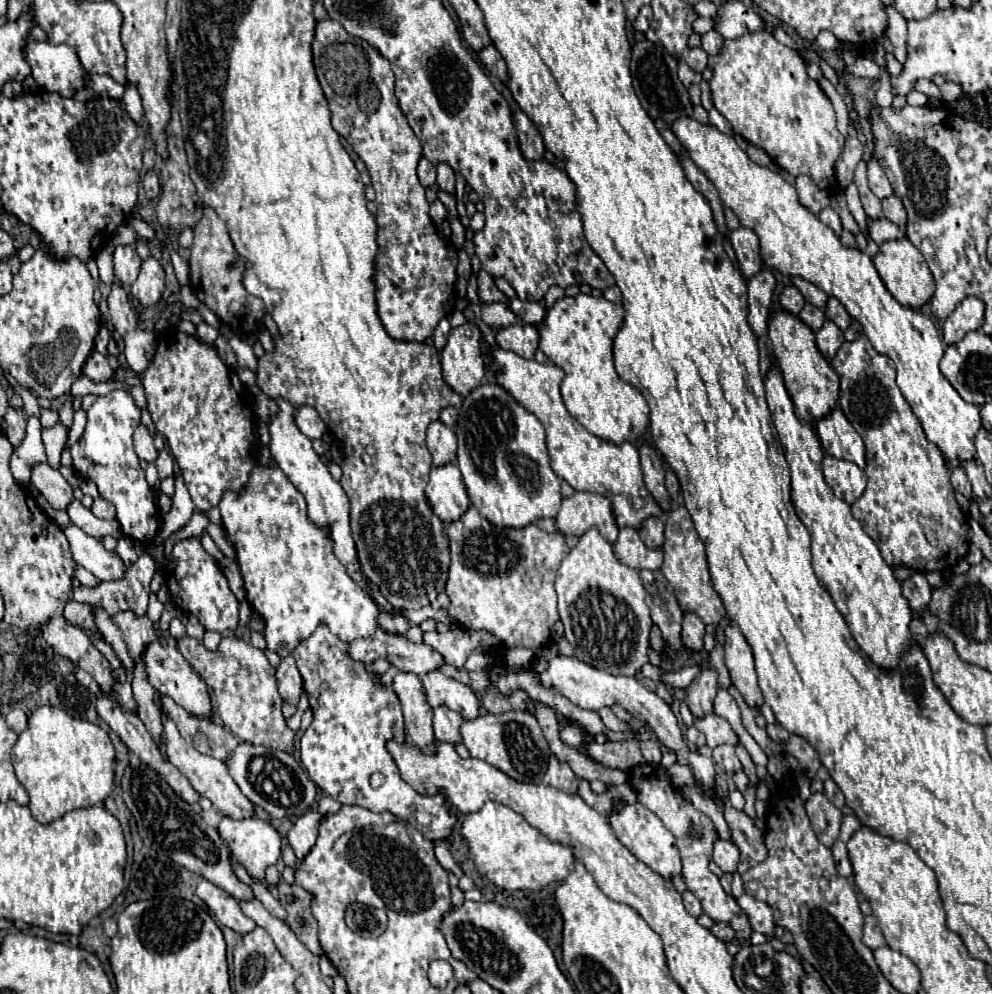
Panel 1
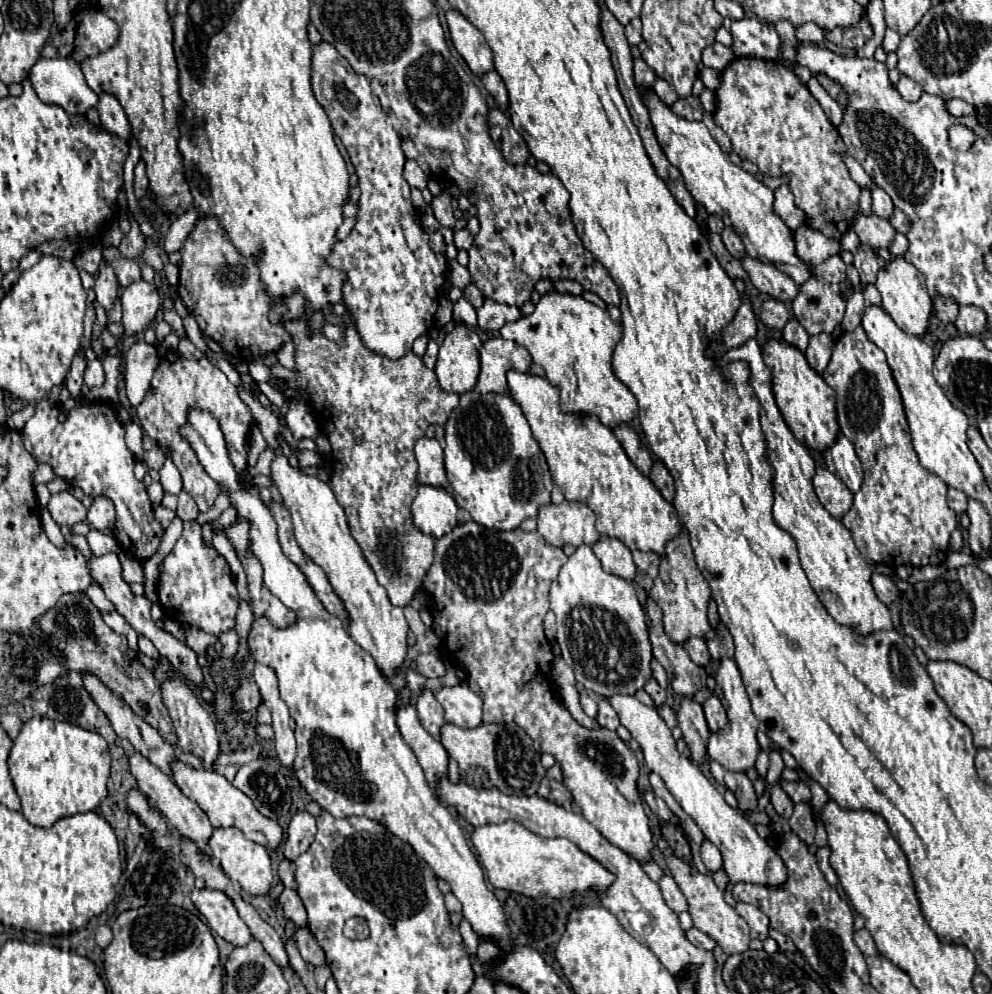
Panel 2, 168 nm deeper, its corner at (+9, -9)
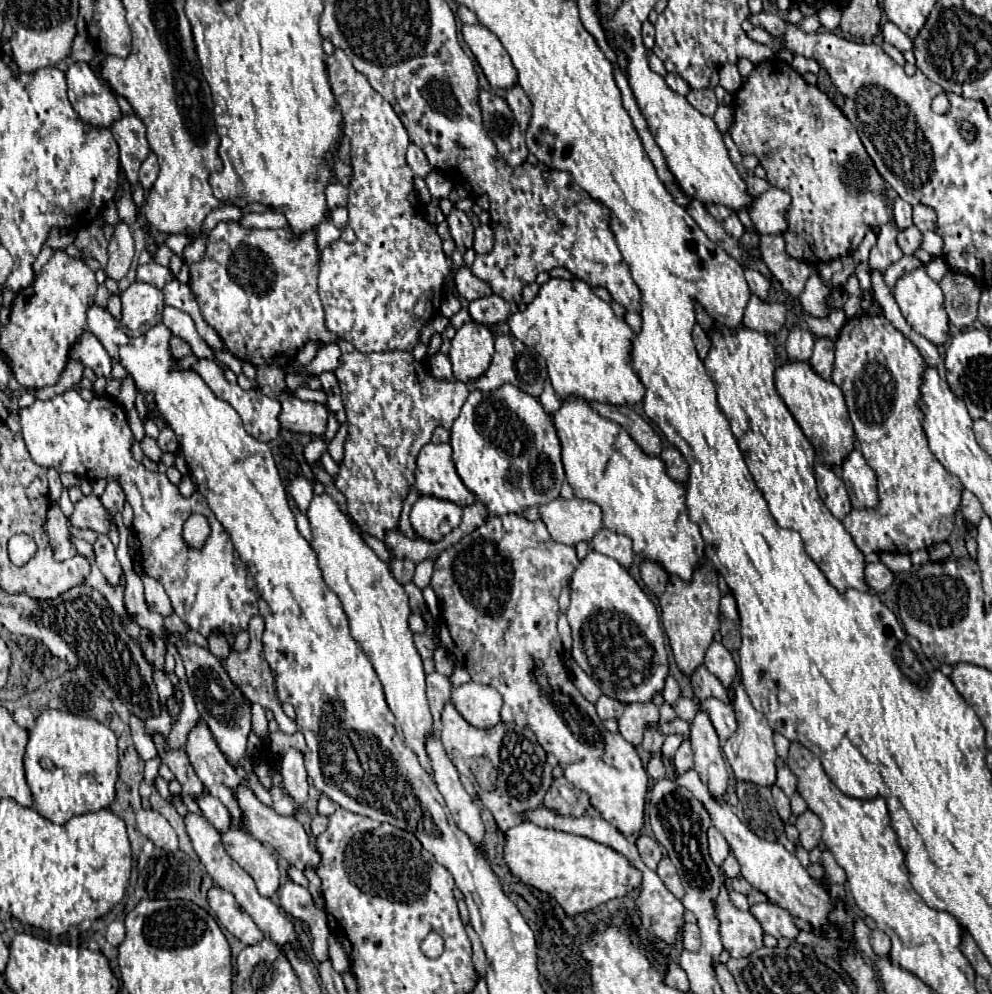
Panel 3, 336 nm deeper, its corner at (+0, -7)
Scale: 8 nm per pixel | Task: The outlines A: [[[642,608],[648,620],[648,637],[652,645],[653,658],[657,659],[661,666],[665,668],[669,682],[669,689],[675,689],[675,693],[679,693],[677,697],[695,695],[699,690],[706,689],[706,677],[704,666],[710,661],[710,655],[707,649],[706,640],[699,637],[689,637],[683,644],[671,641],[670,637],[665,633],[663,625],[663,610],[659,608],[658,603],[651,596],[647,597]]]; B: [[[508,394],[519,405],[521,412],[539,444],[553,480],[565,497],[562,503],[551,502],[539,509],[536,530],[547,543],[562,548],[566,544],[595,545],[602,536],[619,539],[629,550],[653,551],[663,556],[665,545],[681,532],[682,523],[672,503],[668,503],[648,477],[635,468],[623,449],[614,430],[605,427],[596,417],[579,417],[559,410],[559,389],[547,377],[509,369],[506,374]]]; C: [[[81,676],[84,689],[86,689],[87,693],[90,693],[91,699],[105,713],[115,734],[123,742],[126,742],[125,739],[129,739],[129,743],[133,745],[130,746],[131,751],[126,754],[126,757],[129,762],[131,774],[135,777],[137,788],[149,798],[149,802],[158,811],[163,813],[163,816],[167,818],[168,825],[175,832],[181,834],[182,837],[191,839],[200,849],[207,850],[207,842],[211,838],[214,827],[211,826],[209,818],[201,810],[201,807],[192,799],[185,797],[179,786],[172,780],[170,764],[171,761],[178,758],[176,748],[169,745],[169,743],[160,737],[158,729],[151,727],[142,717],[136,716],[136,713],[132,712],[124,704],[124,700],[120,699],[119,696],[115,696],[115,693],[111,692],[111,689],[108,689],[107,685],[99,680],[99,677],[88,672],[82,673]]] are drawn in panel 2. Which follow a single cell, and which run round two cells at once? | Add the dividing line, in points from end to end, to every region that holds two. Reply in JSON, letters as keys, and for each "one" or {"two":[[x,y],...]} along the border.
{"A":{"two":[[683,644],[682,646],[688,656],[696,664],[703,666]]},"B":{"two":[[565,500],[583,502],[595,515],[595,528],[602,535]]},"C":{"two":[[131,749],[138,750],[153,764],[171,776]]}}

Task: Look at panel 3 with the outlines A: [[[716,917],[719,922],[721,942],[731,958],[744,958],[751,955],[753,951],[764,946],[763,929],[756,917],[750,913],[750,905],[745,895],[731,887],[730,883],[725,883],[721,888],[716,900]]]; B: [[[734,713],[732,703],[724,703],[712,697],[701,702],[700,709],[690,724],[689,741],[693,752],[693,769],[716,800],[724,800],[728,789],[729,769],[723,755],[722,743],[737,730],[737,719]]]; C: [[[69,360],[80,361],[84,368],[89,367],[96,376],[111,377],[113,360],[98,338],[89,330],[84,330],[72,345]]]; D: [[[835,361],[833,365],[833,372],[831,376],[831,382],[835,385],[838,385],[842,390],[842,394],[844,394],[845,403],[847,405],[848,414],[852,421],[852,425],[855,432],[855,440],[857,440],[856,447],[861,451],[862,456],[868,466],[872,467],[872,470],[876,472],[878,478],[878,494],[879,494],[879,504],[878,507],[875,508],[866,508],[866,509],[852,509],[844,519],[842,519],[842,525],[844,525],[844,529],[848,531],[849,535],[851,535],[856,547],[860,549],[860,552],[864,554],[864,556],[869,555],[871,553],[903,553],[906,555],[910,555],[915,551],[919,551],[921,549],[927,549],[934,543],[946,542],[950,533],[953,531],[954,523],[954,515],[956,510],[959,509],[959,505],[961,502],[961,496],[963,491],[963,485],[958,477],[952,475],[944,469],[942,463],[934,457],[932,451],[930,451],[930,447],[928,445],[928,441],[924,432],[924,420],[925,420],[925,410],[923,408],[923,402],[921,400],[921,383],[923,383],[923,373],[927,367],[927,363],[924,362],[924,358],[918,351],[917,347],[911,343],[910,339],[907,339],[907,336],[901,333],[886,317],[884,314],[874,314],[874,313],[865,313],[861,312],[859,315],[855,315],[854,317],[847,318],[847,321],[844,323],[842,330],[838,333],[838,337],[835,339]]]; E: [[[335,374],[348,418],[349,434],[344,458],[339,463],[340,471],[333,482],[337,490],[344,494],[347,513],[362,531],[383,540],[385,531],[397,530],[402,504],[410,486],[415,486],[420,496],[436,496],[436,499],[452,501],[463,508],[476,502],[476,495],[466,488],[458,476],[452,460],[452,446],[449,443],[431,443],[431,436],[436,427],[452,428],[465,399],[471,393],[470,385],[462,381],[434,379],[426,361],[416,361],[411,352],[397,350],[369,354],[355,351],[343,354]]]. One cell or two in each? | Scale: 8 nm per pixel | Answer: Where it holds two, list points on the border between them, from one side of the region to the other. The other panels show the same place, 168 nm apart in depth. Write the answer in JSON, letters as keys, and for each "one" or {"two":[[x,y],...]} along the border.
{"A":{"two":[[724,885],[727,890],[728,899],[738,908],[748,910]]},"B":{"two":[[700,709],[707,714],[721,743]]},"C":"one","D":"one","E":{"two":[[430,442],[419,451],[415,459],[413,485]]}}

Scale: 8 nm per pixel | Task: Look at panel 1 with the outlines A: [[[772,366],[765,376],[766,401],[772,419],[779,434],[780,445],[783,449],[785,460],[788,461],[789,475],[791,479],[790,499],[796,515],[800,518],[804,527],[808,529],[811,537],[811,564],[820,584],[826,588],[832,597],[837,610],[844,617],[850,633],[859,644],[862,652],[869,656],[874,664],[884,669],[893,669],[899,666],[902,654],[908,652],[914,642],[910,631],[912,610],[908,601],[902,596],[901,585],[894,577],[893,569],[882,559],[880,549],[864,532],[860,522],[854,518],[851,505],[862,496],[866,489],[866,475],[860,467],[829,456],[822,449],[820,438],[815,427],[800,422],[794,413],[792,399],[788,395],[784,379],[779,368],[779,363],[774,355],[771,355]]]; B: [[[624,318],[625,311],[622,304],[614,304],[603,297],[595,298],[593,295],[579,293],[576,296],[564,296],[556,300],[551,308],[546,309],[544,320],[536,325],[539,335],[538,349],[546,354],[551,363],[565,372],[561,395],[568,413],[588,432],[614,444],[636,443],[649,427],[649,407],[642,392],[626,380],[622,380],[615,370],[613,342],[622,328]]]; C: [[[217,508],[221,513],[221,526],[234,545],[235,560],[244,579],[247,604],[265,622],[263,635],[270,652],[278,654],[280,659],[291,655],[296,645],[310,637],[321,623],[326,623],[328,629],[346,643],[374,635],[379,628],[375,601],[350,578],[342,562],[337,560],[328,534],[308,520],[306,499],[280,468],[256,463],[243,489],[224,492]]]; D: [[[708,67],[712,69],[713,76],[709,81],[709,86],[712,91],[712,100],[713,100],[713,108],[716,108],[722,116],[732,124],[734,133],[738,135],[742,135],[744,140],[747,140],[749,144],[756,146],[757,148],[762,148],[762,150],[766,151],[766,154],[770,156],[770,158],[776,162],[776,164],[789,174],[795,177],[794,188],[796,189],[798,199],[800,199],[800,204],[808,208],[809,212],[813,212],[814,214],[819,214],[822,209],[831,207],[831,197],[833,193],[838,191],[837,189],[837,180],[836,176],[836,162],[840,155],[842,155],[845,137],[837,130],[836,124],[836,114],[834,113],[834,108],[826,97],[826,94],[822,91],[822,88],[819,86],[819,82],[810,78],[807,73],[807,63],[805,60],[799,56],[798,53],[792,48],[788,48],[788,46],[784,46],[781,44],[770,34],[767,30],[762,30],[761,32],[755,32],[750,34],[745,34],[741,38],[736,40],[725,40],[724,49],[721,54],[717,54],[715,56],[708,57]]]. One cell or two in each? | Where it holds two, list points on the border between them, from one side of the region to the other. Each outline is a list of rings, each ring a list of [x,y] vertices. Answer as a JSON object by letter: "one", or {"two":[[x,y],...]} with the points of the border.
{"A":{"two":[[825,453],[821,461],[825,483],[838,497],[850,505]]},"B":"one","C":"one","D":{"two":[[795,177],[805,174],[818,187],[826,188],[832,193]]}}

